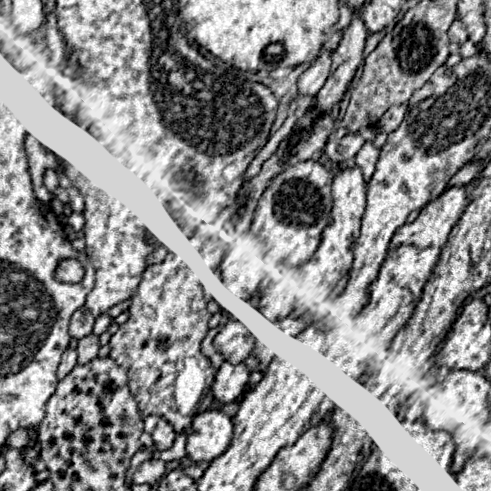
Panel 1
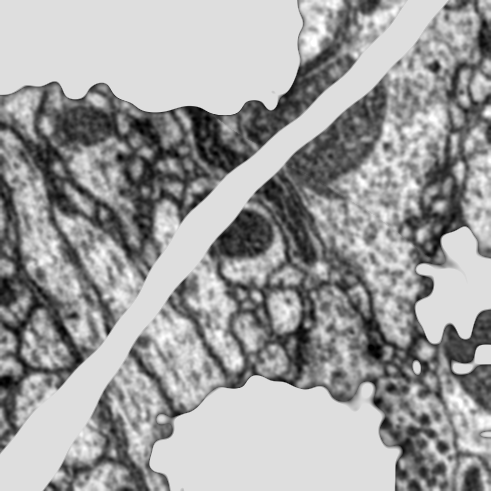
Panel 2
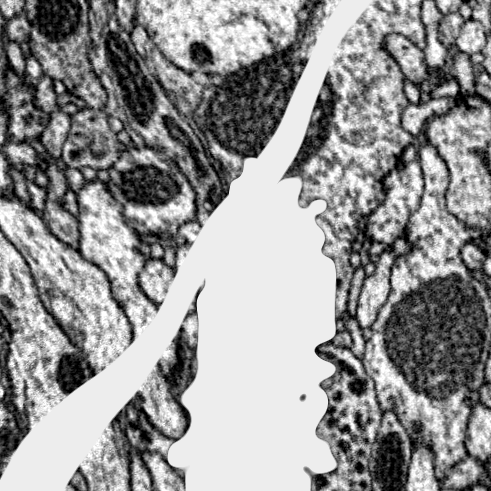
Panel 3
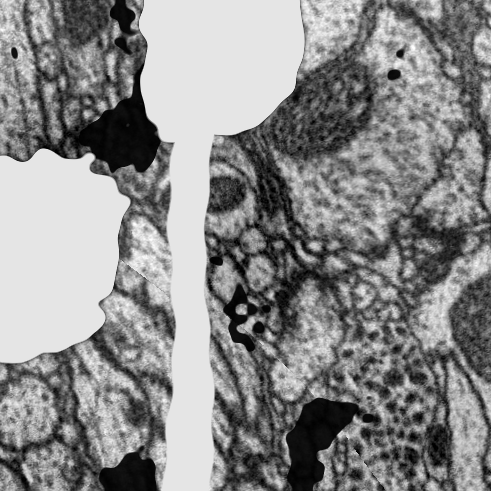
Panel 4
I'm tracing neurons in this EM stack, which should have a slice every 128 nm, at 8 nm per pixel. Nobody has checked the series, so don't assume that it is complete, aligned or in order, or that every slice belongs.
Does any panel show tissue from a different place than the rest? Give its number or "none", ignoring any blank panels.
none

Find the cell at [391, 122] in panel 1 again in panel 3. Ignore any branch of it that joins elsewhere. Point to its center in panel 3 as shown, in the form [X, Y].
[45, 96]

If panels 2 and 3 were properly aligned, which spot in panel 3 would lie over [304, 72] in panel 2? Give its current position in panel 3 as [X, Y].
[258, 63]

